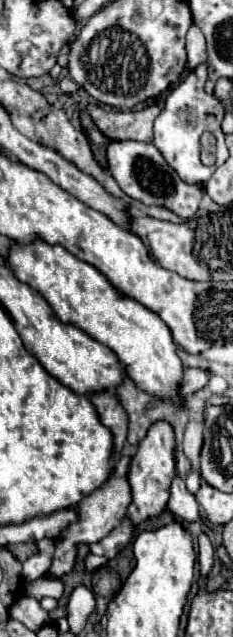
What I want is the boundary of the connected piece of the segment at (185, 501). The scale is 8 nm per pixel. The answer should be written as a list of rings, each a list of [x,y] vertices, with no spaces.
[[[176,476],[172,480],[172,488],[170,488],[170,500],[168,500],[168,510],[184,522],[196,522],[200,518],[200,506],[194,498],[194,494],[190,494],[184,486],[184,480],[180,476]]]

